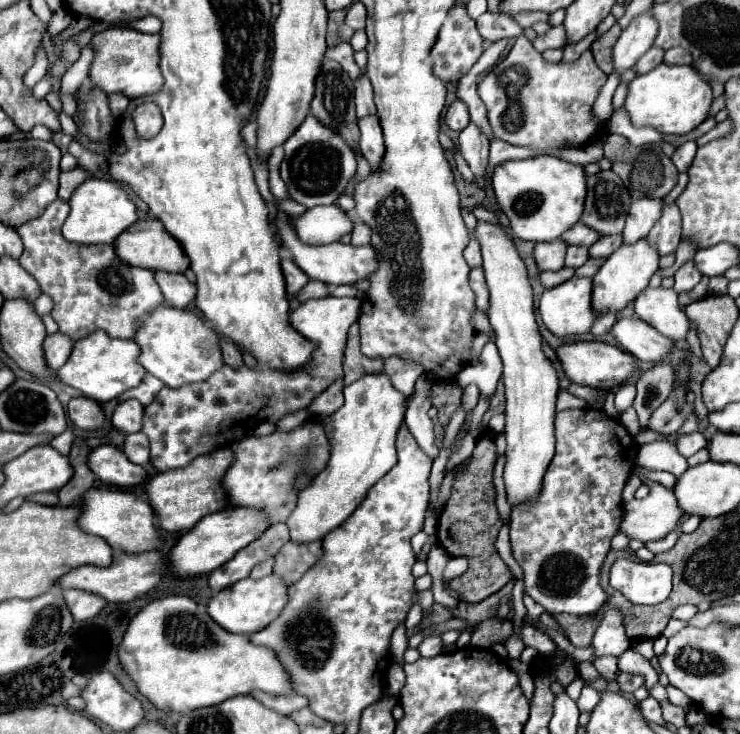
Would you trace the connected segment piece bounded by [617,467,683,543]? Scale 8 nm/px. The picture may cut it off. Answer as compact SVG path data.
M635 467L633 474L637 475L641 482L645 485L649 485L651 493L641 499L641 501L627 501L625 503L625 511L621 515L621 523L619 523L619 533L625 533L629 539L639 539L643 543L647 541L657 541L657 539L663 539L669 531L675 529L679 517L683 515L683 511L679 509L677 505L677 499L673 495L673 489L665 489L663 485L657 485L657 483L649 483L641 472L639 471L640 467Z

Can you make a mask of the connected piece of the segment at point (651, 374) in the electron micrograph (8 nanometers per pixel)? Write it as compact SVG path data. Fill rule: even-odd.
M659 361L655 367L643 371L637 379L637 397L633 407L641 427L647 425L651 413L669 397L677 381L677 367L669 361Z

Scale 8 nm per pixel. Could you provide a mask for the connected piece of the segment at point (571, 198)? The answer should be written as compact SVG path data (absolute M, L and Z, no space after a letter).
M535 155L521 161L505 161L495 167L493 191L499 207L509 219L511 231L525 241L553 241L581 219L587 175L581 165L555 155Z

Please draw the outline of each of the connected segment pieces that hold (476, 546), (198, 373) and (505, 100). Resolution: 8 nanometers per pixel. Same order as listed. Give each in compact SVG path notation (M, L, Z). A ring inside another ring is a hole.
M481 435L475 443L475 451L467 461L467 467L455 475L451 495L443 511L439 513L437 537L439 545L451 557L467 557L469 569L467 573L449 581L449 589L457 591L463 601L477 603L485 597L497 593L507 581L511 581L511 573L503 559L495 549L495 539L501 529L501 519L495 509L495 489L493 489L493 463L495 463L495 443L491 435Z
M169 305L157 307L153 313L147 315L133 337L141 347L139 363L145 367L147 373L155 375L173 389L209 379L213 371L223 367L223 357L219 337L213 337L213 331L209 331L209 327L203 327L205 323L187 309L173 309Z
M517 37L509 55L479 83L479 97L487 105L487 117L497 139L533 151L561 151L585 145L601 129L593 115L593 103L607 75L597 67L587 49L577 61L549 63L527 37Z

